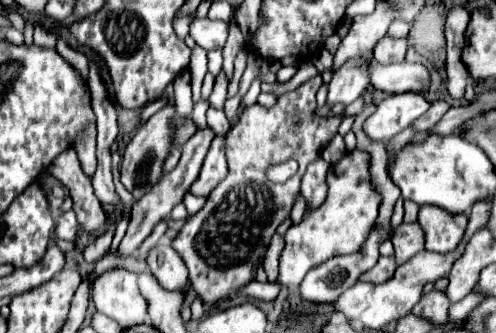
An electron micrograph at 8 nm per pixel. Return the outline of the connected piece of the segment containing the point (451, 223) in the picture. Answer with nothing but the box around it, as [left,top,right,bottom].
[418,206,468,254]

